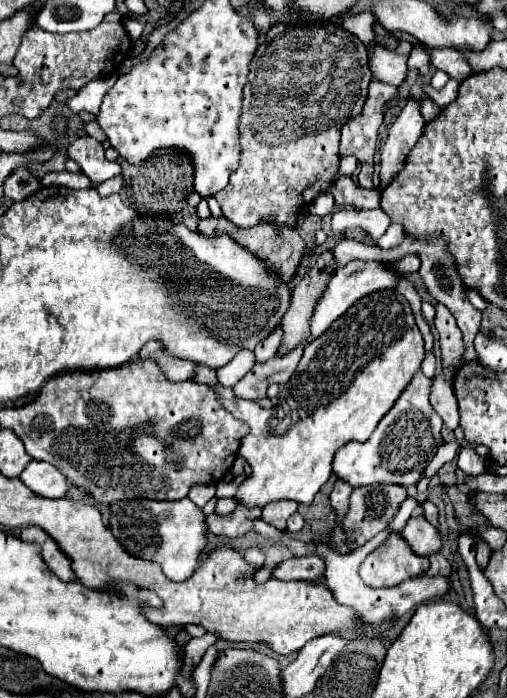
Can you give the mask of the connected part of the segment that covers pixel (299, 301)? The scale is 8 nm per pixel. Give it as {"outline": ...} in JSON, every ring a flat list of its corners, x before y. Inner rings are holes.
{"outline":[[325,250,307,270,303,280,297,282,297,286,293,288,293,302,283,316,283,338,275,356,287,356,301,342,305,342,305,338,309,336,309,320,335,270,337,264,333,250]]}

